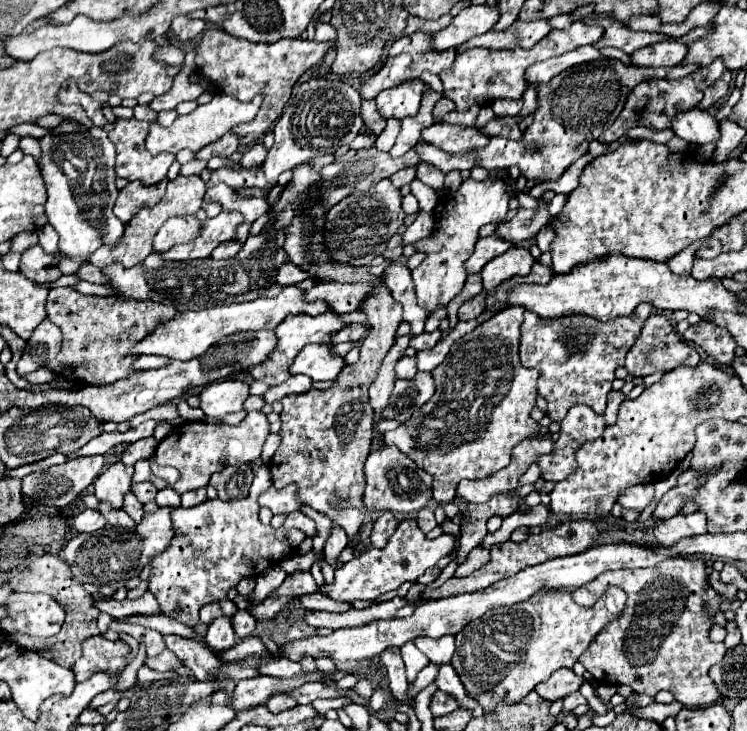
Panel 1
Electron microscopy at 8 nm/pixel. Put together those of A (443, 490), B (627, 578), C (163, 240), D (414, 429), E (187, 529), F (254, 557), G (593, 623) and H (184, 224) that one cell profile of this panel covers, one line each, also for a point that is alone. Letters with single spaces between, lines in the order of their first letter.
A D
B
C H
E F
G

